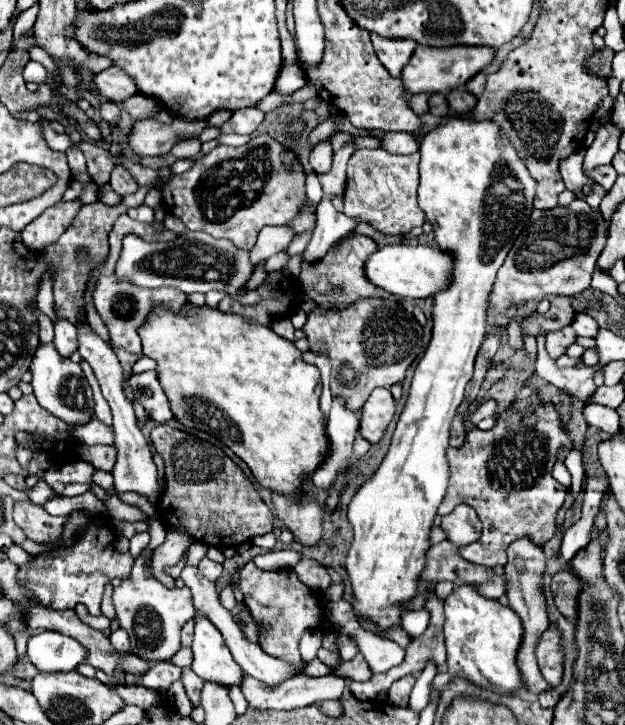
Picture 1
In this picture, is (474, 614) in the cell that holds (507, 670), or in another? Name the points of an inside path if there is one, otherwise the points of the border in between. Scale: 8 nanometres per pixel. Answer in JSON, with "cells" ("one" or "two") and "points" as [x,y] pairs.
{"cells":"one","points":[[486,644]]}

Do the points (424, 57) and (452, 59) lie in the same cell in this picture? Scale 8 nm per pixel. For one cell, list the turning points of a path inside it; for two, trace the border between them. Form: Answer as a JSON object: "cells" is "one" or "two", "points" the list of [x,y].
{"cells":"one","points":[[438,56]]}

